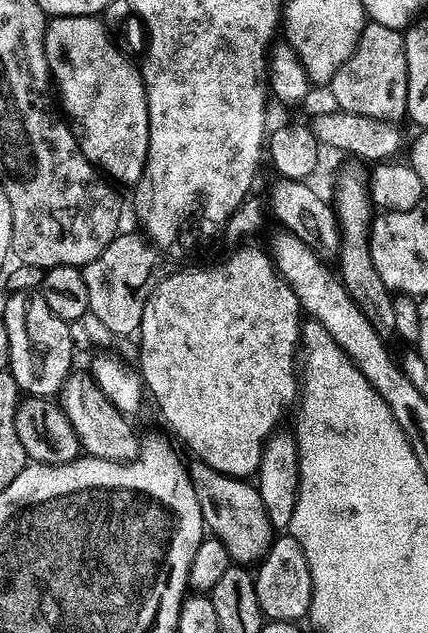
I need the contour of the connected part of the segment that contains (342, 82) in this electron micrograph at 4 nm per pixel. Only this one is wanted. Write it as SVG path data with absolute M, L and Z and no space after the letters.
M364 23L359 45L337 74L333 74L329 85L338 111L388 122L399 122L407 116L407 59L403 37L402 31L389 26Z

